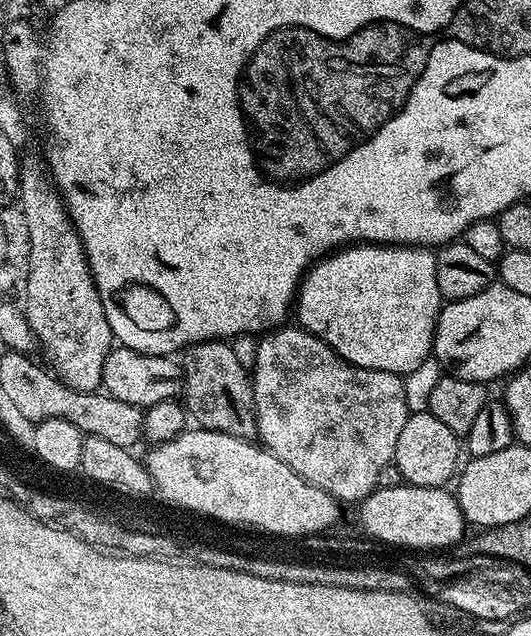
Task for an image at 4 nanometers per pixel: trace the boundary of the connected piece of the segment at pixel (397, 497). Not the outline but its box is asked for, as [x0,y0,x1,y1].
[357,485,467,553]

